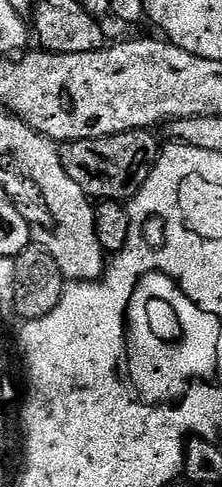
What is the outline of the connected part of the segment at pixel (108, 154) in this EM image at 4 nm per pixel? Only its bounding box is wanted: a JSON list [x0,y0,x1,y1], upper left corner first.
[61,130,161,201]

